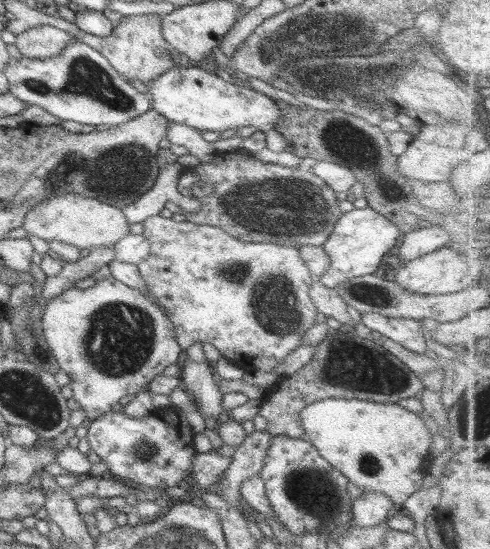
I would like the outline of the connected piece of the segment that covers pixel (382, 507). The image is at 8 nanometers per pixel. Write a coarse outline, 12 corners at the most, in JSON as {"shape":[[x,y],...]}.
{"shape":[[382,493],[352,501],[352,525],[385,522],[393,502]]}

